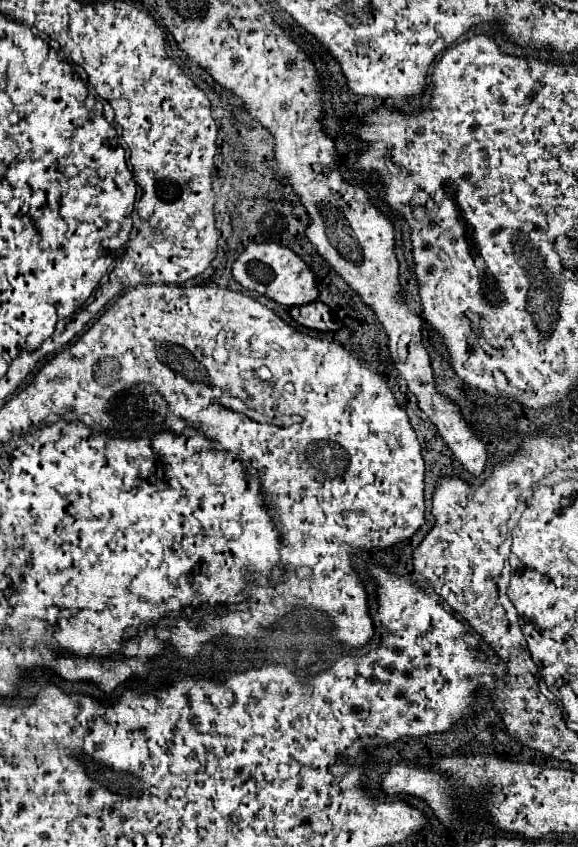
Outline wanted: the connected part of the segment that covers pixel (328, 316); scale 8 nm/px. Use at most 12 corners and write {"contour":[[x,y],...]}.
{"contour":[[322,302],[290,308],[290,316],[312,330],[338,330]]}

